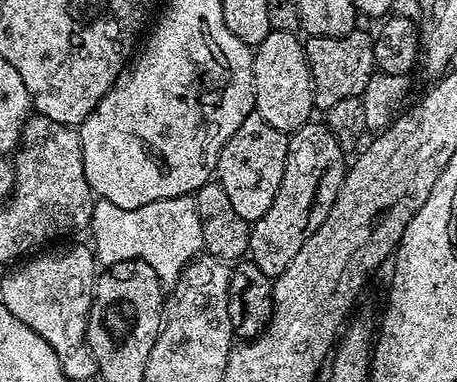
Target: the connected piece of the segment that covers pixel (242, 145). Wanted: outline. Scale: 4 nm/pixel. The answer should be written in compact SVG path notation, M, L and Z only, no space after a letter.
M257 111L250 113L240 127L224 143L220 151L220 159L216 170L216 179L228 194L232 208L240 214L240 219L251 223L259 221L272 207L272 199L276 199L276 191L280 191L280 179L284 179L284 167L288 163L290 139L281 133L272 123L268 123Z

